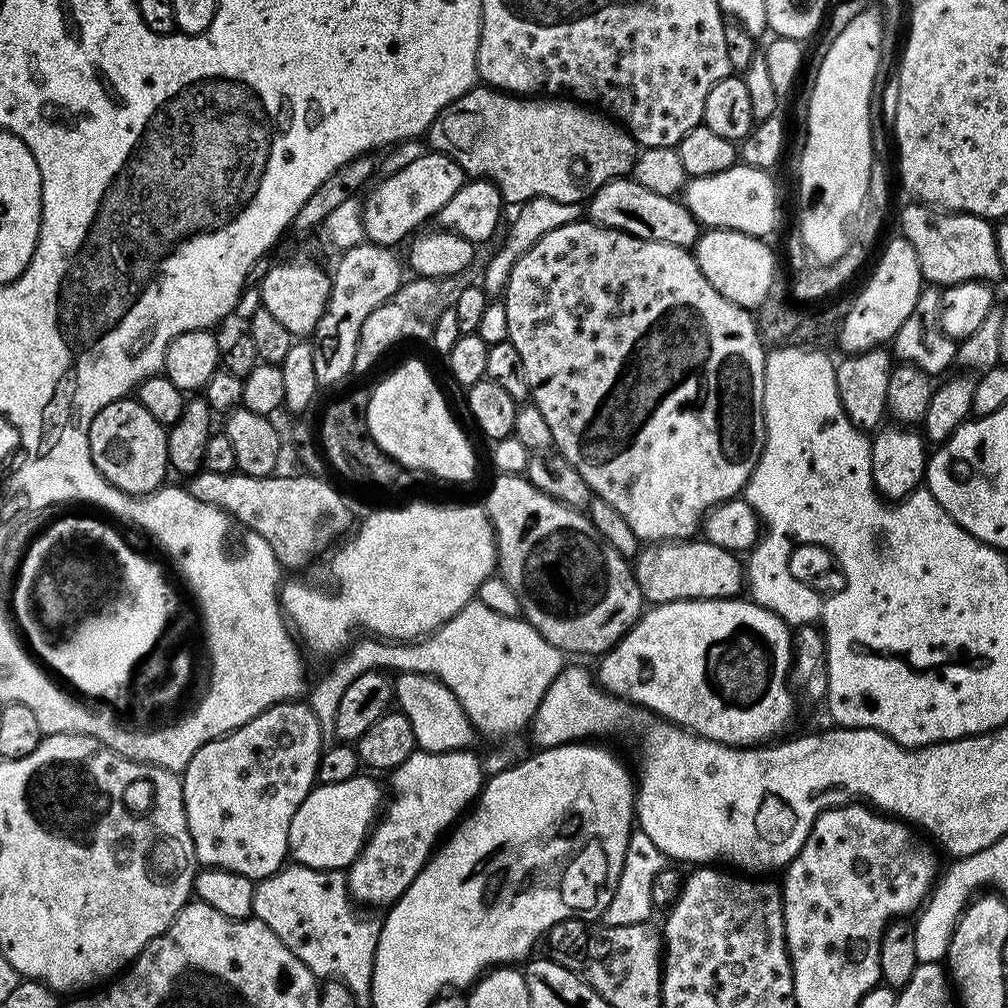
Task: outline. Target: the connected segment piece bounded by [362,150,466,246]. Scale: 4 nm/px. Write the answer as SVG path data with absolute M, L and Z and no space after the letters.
M433 150L428 154L414 157L397 172L390 173L368 197L363 197L364 235L371 243L396 246L399 240L407 241L424 226L419 224L426 223L431 216L439 217L442 206L466 183L464 171L454 161Z

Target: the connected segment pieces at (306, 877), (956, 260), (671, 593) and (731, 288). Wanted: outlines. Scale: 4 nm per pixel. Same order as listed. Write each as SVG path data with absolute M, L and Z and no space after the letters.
M293 863L257 883L252 916L266 926L270 926L270 930L274 930L274 934L278 934L280 941L317 978L342 980L357 1001L364 1002L372 994L374 954L378 946L380 920L377 917L363 916L359 911L363 912L359 907L354 906L352 893L348 890L348 878L343 871L310 869L304 865Z
M908 202L900 212L899 235L910 242L910 246L914 246L914 254L918 254L920 275L929 285L947 286L971 280L996 282L1000 275L1005 275L1006 269L998 254L996 228L980 216L971 216L968 212L945 212L930 204Z
M703 538L649 543L636 553L634 571L641 597L652 606L679 600L727 600L739 597L746 588L741 557Z
M710 228L701 231L694 255L706 282L739 308L749 310L769 299L768 291L776 280L776 256L758 236L747 236L744 232L729 232L727 228Z

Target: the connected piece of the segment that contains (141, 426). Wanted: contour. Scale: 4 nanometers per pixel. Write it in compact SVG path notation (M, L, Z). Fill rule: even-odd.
M125 398L102 406L90 422L90 454L97 470L118 490L132 496L147 496L165 483L164 475L169 475L168 428L146 410L139 400Z

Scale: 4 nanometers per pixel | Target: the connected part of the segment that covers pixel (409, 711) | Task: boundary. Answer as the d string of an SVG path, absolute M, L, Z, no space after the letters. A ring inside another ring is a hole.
M402 672L394 680L394 700L399 711L410 718L410 726L414 726L416 747L422 752L453 752L459 748L468 748L471 740L478 736L472 727L466 710L450 694L450 690L441 680L417 672Z

